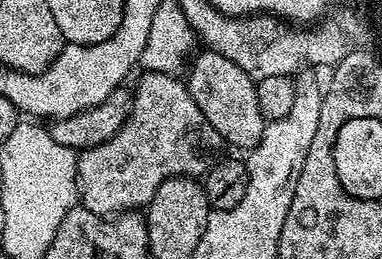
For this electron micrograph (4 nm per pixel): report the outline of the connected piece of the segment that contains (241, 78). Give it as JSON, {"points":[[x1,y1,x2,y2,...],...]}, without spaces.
{"points":[[204,49,204,54,194,55,195,63,185,74,189,92,205,116,205,120,223,138,228,147,236,146,239,152,250,152,263,138,265,125,261,108,258,107,256,81,215,50]]}

